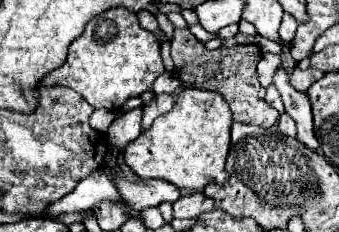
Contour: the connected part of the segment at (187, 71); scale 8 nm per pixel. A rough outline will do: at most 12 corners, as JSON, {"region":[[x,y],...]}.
{"region":[[174,30],[176,76],[218,92],[236,122],[270,128],[278,110],[258,98],[256,44],[206,50]]}

